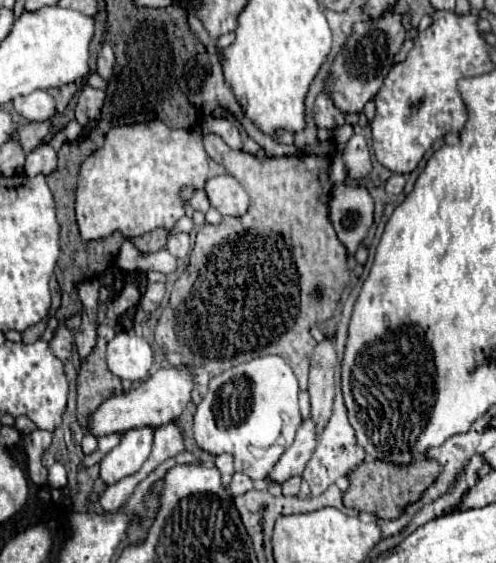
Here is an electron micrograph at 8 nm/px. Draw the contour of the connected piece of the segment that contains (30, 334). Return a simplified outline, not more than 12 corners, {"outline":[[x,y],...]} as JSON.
{"outline":[[45,322],[29,326],[23,332],[23,342],[35,342],[43,336]]}

